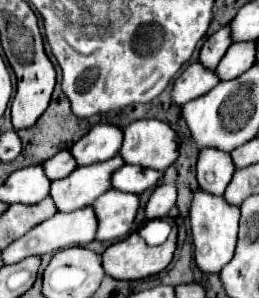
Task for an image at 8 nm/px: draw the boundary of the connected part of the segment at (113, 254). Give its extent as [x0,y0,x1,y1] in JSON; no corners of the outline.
[101,222,177,280]

